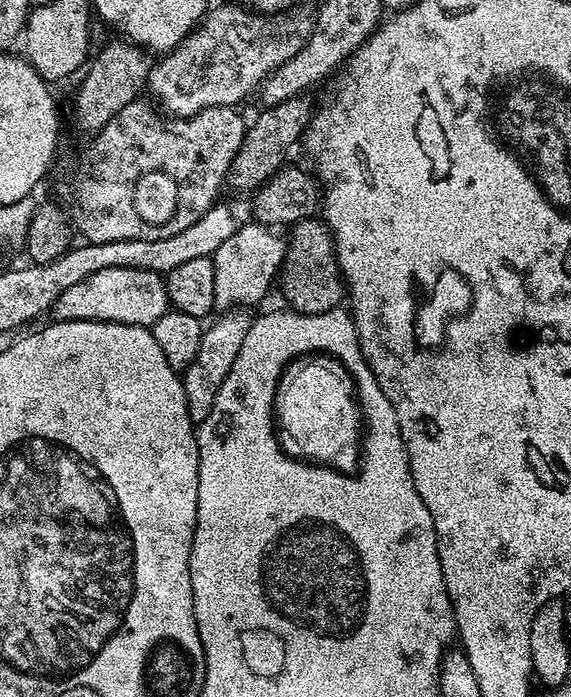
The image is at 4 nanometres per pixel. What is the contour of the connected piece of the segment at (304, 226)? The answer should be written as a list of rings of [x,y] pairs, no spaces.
[[[315,216],[310,219],[300,220],[298,223],[291,227],[289,232],[292,233],[287,233],[286,236],[286,251],[284,253],[284,267],[282,269],[282,280],[284,276],[284,300],[286,303],[288,303],[285,305],[287,305],[291,311],[301,312],[302,314],[322,314],[323,312],[329,312],[330,310],[341,307],[341,305],[343,305],[346,300],[346,285],[343,276],[340,275],[340,267],[336,261],[336,246],[334,243],[334,237],[331,233],[331,228],[329,228],[323,219]]]

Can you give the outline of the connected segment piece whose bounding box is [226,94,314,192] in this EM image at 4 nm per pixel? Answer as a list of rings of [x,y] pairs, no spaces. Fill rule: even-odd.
[[[301,94],[286,102],[269,105],[265,107],[258,118],[245,129],[242,146],[239,147],[238,154],[233,158],[228,171],[227,187],[236,189],[236,192],[252,192],[260,188],[268,179],[270,179],[277,170],[285,165],[285,160],[290,148],[301,141],[305,129],[314,115],[314,104],[308,99],[307,95]]]

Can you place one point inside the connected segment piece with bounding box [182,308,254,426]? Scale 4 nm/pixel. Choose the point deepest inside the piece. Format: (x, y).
(221, 341)

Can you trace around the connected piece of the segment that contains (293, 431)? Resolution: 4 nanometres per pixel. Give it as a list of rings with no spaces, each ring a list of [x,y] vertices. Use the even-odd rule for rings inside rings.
[[[311,353],[292,360],[276,388],[274,422],[280,446],[288,456],[353,473],[360,461],[362,414],[352,376],[337,357]]]

